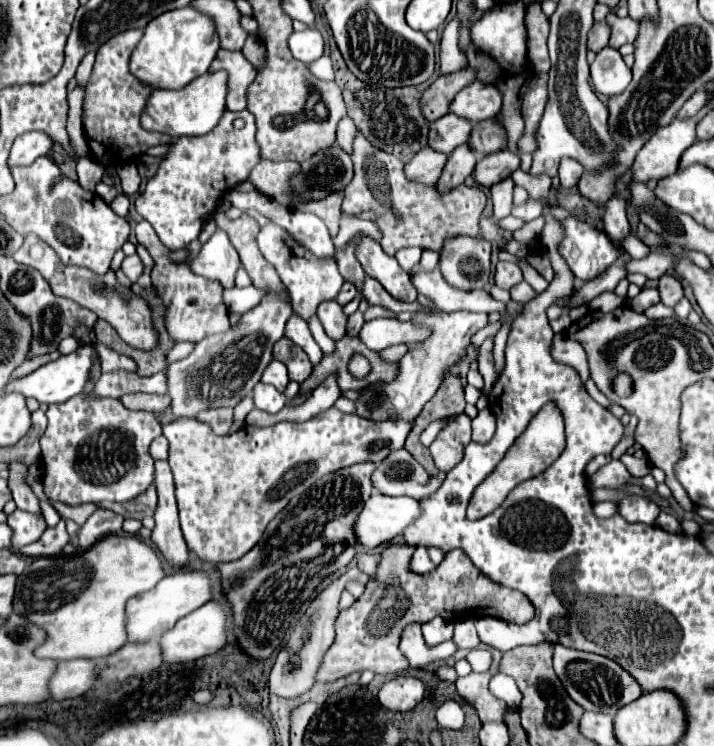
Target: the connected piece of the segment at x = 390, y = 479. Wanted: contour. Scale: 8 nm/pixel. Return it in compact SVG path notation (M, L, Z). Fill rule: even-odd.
M406 449L388 455L372 473L372 483L382 495L408 495L426 499L438 491L444 473L430 475Z

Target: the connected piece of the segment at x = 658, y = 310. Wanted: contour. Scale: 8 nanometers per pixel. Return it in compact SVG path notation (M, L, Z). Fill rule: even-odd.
M662 302L656 303L656 305L652 305L652 307L648 308L644 314L653 321L658 319L662 319L662 317L674 317L674 310L670 307L664 307Z

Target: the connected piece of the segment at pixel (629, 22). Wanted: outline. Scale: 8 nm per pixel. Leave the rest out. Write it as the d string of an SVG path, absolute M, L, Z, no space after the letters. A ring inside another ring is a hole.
M610 13L610 15L608 15L608 23L610 23L610 27L612 27L610 45L612 45L614 49L620 49L624 43L634 43L634 41L636 41L640 23L634 21L632 17L620 19L620 17L616 17L614 13Z

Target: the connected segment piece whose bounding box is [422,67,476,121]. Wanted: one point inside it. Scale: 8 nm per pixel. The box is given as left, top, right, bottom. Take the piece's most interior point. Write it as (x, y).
(436, 100)

